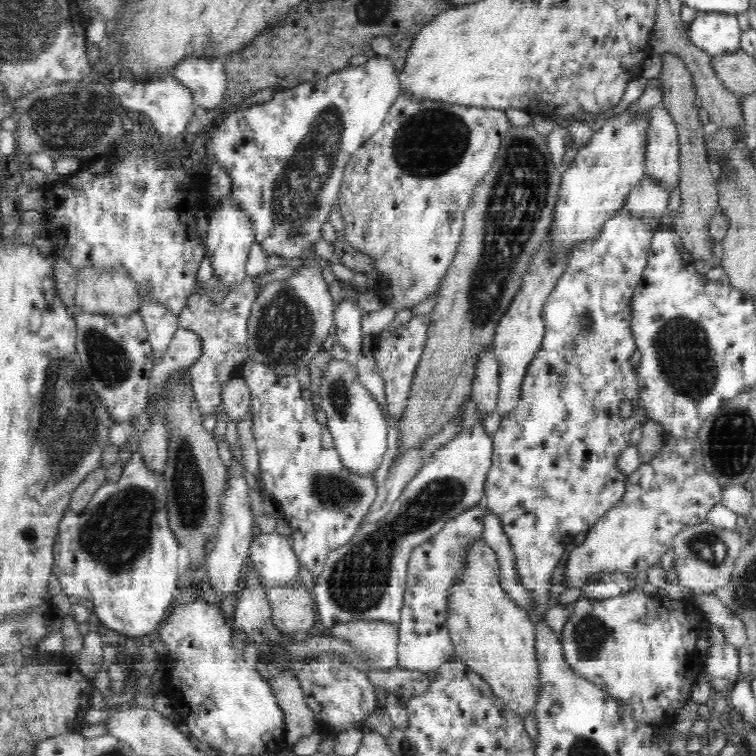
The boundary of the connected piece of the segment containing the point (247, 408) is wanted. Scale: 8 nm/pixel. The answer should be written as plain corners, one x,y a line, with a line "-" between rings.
237,375
230,379
224,385
222,398
231,421
239,423
250,414
253,394
244,377

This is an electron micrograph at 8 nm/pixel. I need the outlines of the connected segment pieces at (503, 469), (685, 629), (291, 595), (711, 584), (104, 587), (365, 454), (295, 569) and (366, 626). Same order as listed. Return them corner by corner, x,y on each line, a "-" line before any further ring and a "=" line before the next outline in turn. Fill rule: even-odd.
619,212
615,216
608,217
608,220
604,220
600,231
594,237
582,240
572,248
566,272
557,282
554,292
550,294
550,298
548,298
543,308
544,336
542,336
540,348
536,350
536,354
532,356
530,364
524,370
524,378
522,378
522,384
520,384
519,403
516,405
514,412
510,414
510,418
504,418
501,427
492,435
493,454
486,476
484,501
487,502
490,510
500,515
504,523
504,532
511,538
510,542
518,557
520,584
525,588
524,593
530,599
527,613
535,627
542,623
546,625
545,618
548,609
555,603
550,594
552,576
554,576
552,572
558,568
558,564
562,560
561,555
566,552
566,546
573,544
572,540
576,534
591,529
596,520
622,498
625,490
624,478
626,478
626,475
615,468
614,462
616,462
619,451
629,445
629,437
632,430
648,420
645,408
640,402
640,391
638,385
636,385
635,369
629,361
631,353
636,348
634,337
632,337
630,330
630,321
632,296
636,284
638,284
640,276
642,276
642,272
646,268
655,229
656,226
652,221
632,218
628,214
-
622,402
630,402
634,406
634,410
632,410
632,414
628,418
620,416
620,404
=
648,588
644,591
630,590
624,594
618,594
618,596
610,596
604,599
595,599
588,597
580,597
574,601
571,605
571,614
569,615
568,622
564,625
563,630
563,650
564,657
568,664
574,668
576,673
582,675
582,677
592,681
592,683
599,685
608,692
612,697
618,701
622,700
625,704
623,706
631,711
631,714
636,717
636,721
650,725
656,729
670,726
675,720
675,717
679,714
679,711
689,701
692,694
692,687
695,684
696,676
702,674
703,661
700,658
700,652
696,641
700,638
702,623
705,622
706,616
703,611
698,608
694,603
684,599
670,599
660,591
654,591
=
270,588
268,600
273,625
281,634
301,637
314,625
315,602
312,602
308,590
=
708,520
694,526
685,526
671,543
676,551
678,582
699,592
712,593
730,580
735,560
743,546
739,532
718,528
=
139,455
121,464
119,471
122,472
120,479
104,482
82,512
75,512
71,506
64,510
53,544
51,572
57,576
72,603
90,600
94,604
94,614
106,628
142,643
154,637
174,600
179,577
176,562
179,542
170,528
163,475
150,471
=
331,356
316,394
321,397
320,407
327,414
327,425
335,436
343,463
354,472
372,472
379,468
387,451
386,435
389,426
380,403
358,378
355,360
338,360
=
277,532
253,537
249,556
265,586
294,584
302,566
290,542
289,537
=
356,620
339,624
329,634
345,636
361,649
376,668
400,666
399,622
391,620

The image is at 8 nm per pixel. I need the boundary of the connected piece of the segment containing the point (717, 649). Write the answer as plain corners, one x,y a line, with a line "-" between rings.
726,640
723,644
711,645
707,651
706,672
712,678
737,681
740,674
738,649

